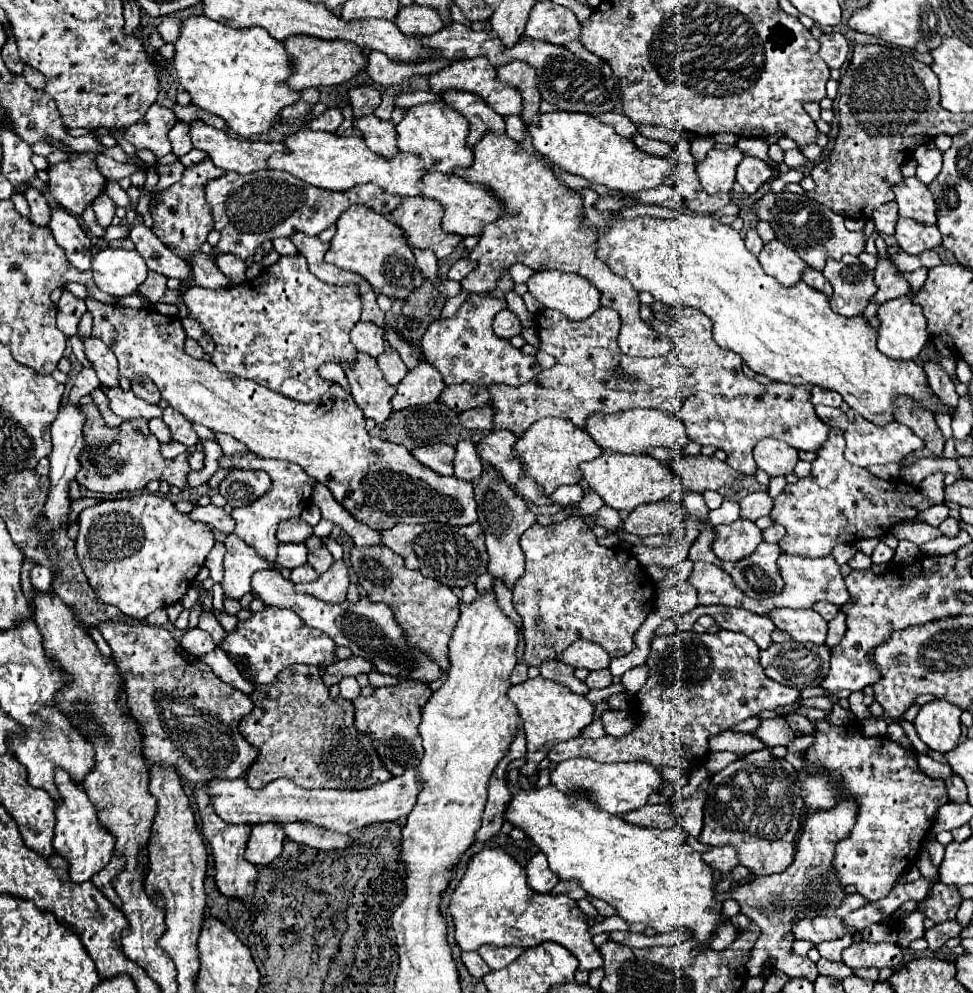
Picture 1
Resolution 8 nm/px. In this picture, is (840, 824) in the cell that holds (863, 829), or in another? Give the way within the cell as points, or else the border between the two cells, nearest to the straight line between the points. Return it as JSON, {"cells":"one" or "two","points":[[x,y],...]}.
{"cells":"two","points":[[851,799],[856,803],[856,808],[858,809],[857,818],[853,829],[851,829],[847,837],[837,843],[835,851]]}

